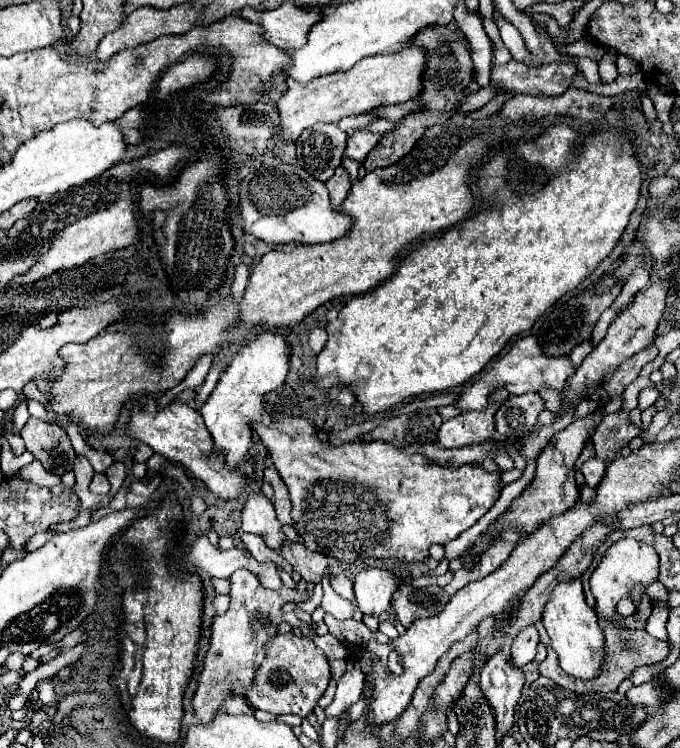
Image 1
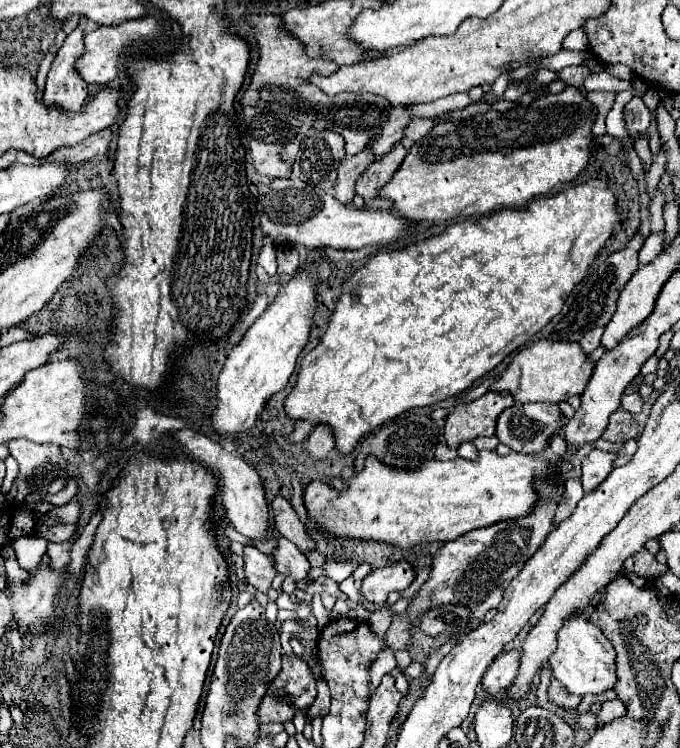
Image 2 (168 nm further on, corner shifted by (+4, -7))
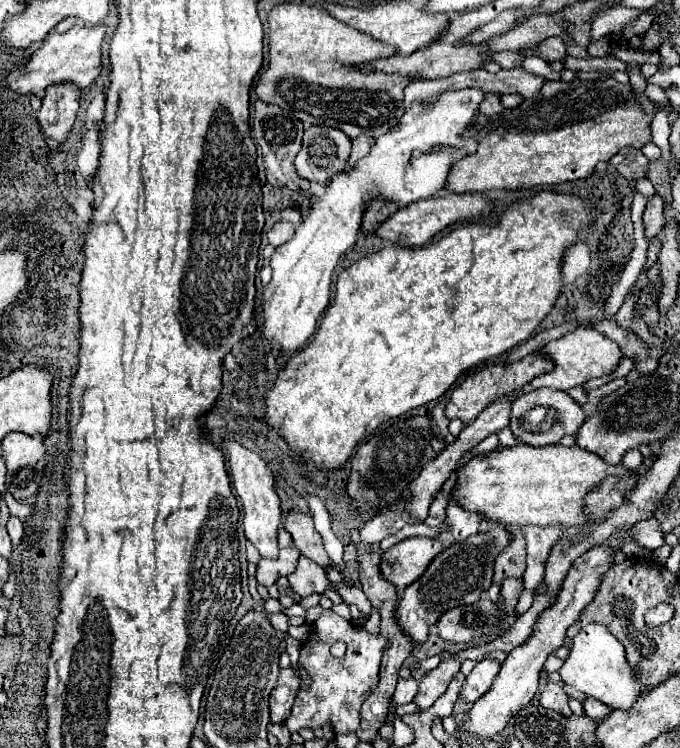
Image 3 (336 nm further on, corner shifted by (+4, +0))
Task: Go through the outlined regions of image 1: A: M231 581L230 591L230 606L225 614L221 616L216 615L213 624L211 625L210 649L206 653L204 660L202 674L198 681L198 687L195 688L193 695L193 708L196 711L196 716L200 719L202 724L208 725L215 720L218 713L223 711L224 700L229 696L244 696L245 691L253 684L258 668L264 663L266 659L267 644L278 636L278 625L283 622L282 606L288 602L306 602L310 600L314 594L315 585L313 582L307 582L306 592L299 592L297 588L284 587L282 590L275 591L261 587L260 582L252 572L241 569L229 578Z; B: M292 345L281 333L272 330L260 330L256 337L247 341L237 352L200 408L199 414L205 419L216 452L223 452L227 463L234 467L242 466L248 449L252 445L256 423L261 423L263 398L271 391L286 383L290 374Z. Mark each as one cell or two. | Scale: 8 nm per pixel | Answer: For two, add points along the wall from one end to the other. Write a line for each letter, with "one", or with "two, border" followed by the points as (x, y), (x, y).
A: one
B: one

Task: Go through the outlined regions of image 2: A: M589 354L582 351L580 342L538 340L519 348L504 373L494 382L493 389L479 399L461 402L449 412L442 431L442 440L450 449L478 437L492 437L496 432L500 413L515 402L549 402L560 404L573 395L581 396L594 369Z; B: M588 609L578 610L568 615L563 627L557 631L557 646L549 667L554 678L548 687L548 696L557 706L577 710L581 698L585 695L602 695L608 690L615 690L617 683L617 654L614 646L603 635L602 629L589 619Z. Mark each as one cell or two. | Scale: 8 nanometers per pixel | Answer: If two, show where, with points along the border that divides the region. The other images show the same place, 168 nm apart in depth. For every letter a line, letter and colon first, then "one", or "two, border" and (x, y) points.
A: two, border (493, 389), (506, 391), (514, 402)
B: two, border (554, 678), (571, 694), (575, 694), (580, 698)

